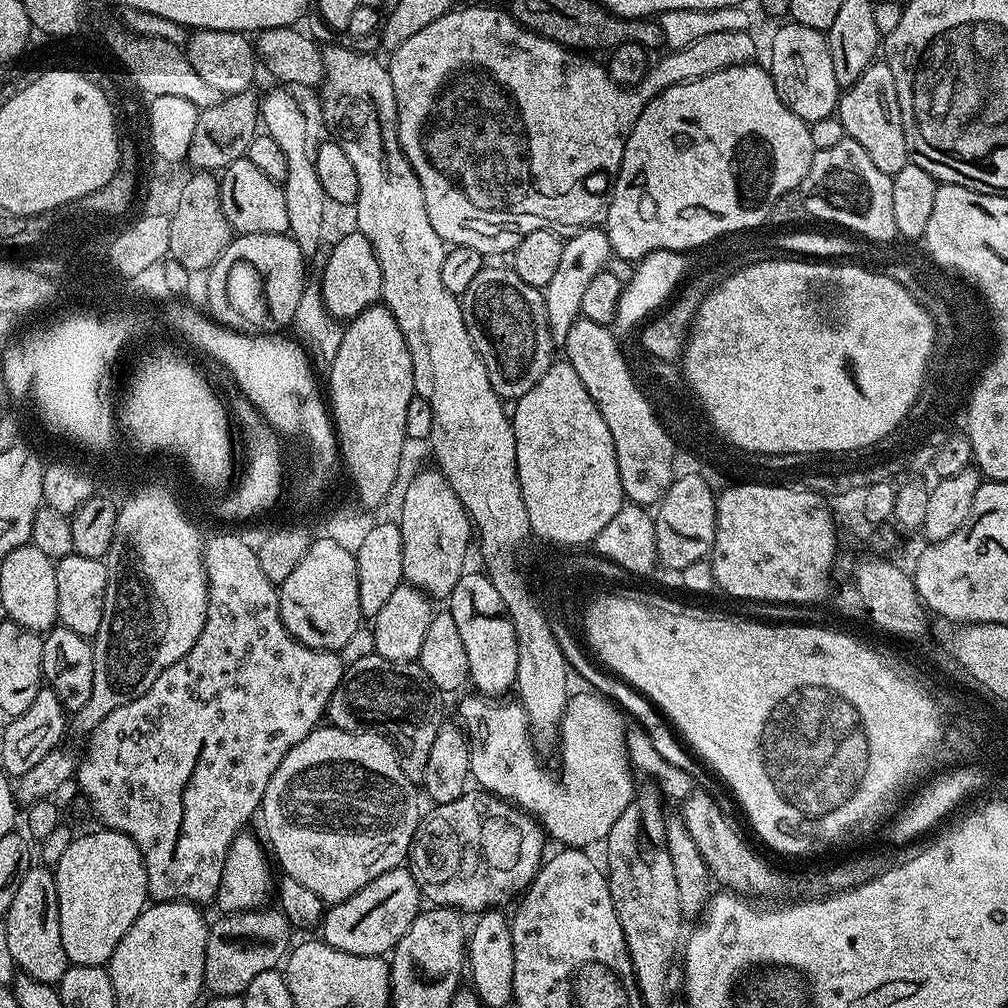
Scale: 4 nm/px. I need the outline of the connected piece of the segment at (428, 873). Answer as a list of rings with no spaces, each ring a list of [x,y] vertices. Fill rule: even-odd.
[[[474,788],[466,791],[454,802],[437,804],[430,808],[421,817],[419,826],[416,828],[415,837],[412,839],[411,850],[409,852],[408,867],[413,877],[415,878],[421,892],[421,897],[428,901],[435,907],[450,907],[462,912],[466,910],[474,911],[474,914],[494,910],[503,907],[502,904],[519,897],[525,888],[532,883],[533,878],[536,876],[536,872],[540,867],[545,852],[544,852],[544,840],[546,841],[546,833],[539,824],[539,821],[535,817],[529,815],[524,809],[517,808],[516,805],[512,805],[508,801],[502,799],[500,796],[496,796],[491,792],[485,792],[483,789]]]

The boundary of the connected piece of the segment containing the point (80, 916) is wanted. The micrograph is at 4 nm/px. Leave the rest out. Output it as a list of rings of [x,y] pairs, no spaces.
[[[121,832],[77,835],[54,866],[62,946],[69,965],[107,965],[122,936],[149,903],[146,866],[138,846]]]

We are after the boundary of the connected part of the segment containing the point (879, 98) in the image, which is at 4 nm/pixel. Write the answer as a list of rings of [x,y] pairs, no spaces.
[[[887,62],[872,63],[862,70],[862,78],[858,78],[858,82],[841,91],[838,119],[845,137],[858,142],[882,174],[892,177],[910,162],[906,134],[902,130],[902,110],[898,106],[898,86],[894,86],[894,74]]]

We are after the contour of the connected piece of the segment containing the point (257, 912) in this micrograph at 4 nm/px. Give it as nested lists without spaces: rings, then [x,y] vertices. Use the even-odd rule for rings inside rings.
[[[272,906],[229,912],[221,917],[221,920],[212,920],[208,930],[204,988],[212,996],[240,996],[258,974],[276,968],[287,957],[294,929],[283,912]]]

